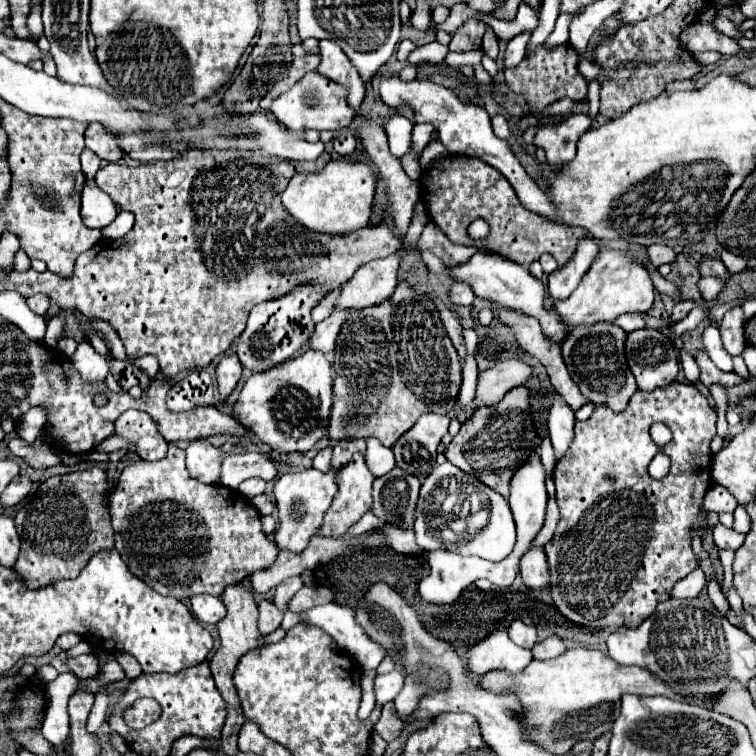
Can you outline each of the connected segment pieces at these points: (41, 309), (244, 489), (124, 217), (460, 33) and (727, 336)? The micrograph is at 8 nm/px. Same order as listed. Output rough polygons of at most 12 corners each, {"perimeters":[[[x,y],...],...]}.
{"perimeters":[[[45,294],[27,298],[35,314],[47,316],[51,298]],[[257,478],[241,482],[239,492],[247,498],[265,492]],[[119,212],[113,224],[103,228],[103,238],[117,240],[135,224],[131,212]],[[465,22],[453,36],[449,48],[473,50],[481,44],[485,24]],[[740,306],[721,320],[723,348],[741,356],[745,348]]]}

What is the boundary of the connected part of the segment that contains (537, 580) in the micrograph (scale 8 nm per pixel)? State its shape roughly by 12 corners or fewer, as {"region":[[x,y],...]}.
{"region":[[543,548],[521,558],[521,578],[531,590],[549,586]]}

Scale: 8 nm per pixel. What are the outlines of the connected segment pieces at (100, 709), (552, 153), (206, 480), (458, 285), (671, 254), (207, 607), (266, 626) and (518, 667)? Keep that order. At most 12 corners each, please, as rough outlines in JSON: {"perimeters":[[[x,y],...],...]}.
{"perimeters":[[[97,694],[97,706],[89,714],[87,730],[91,734],[107,720],[107,696]],[[587,114],[539,124],[533,144],[551,168],[575,158],[575,144],[591,124]],[[207,440],[187,446],[187,470],[217,484],[223,452]],[[453,282],[447,298],[453,306],[471,306],[475,300],[465,282]],[[655,244],[647,248],[655,268],[677,260],[677,250]],[[219,596],[191,598],[191,612],[205,624],[217,624],[227,608]],[[271,602],[259,604],[259,630],[271,634],[281,626],[283,612]],[[505,630],[471,648],[473,676],[491,670],[521,672],[531,650],[517,646]]]}

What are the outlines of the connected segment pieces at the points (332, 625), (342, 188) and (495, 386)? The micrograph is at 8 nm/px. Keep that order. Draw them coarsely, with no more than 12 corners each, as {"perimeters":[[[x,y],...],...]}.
{"perimeters":[[[325,604],[303,612],[305,624],[325,630],[365,670],[385,650],[355,620],[355,610]],[[363,160],[295,174],[283,206],[309,230],[369,224],[377,174]],[[499,362],[479,372],[475,398],[455,408],[465,424],[475,410],[497,404],[507,390],[523,386],[531,366]]]}

